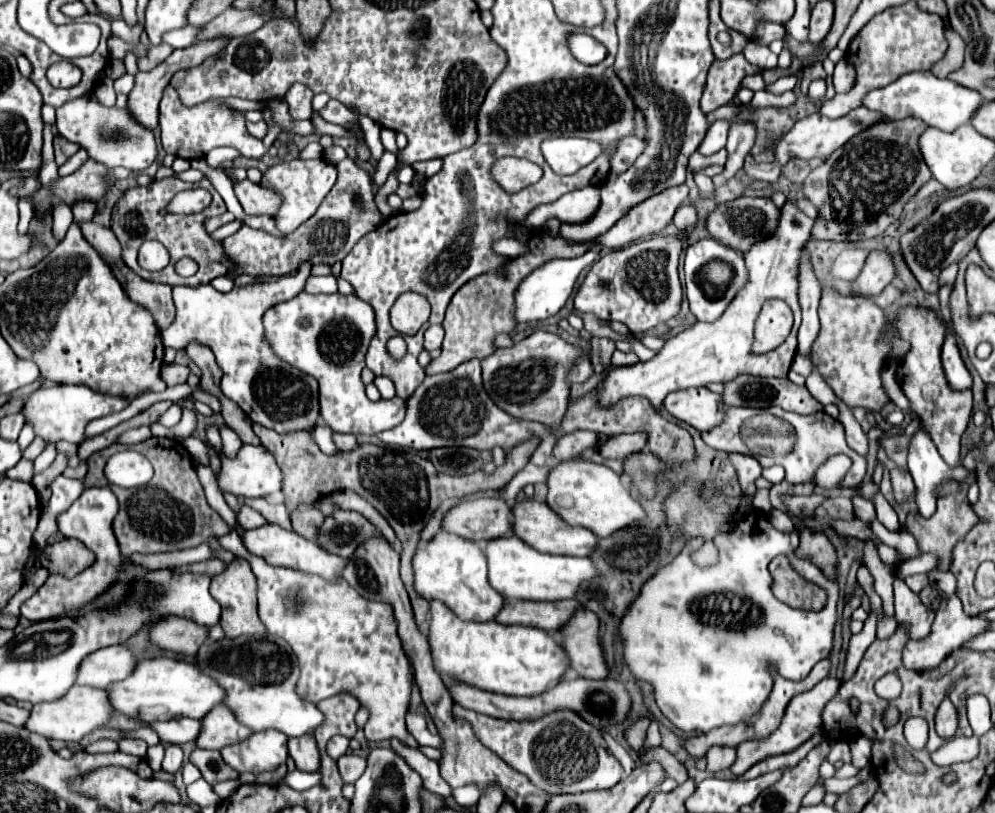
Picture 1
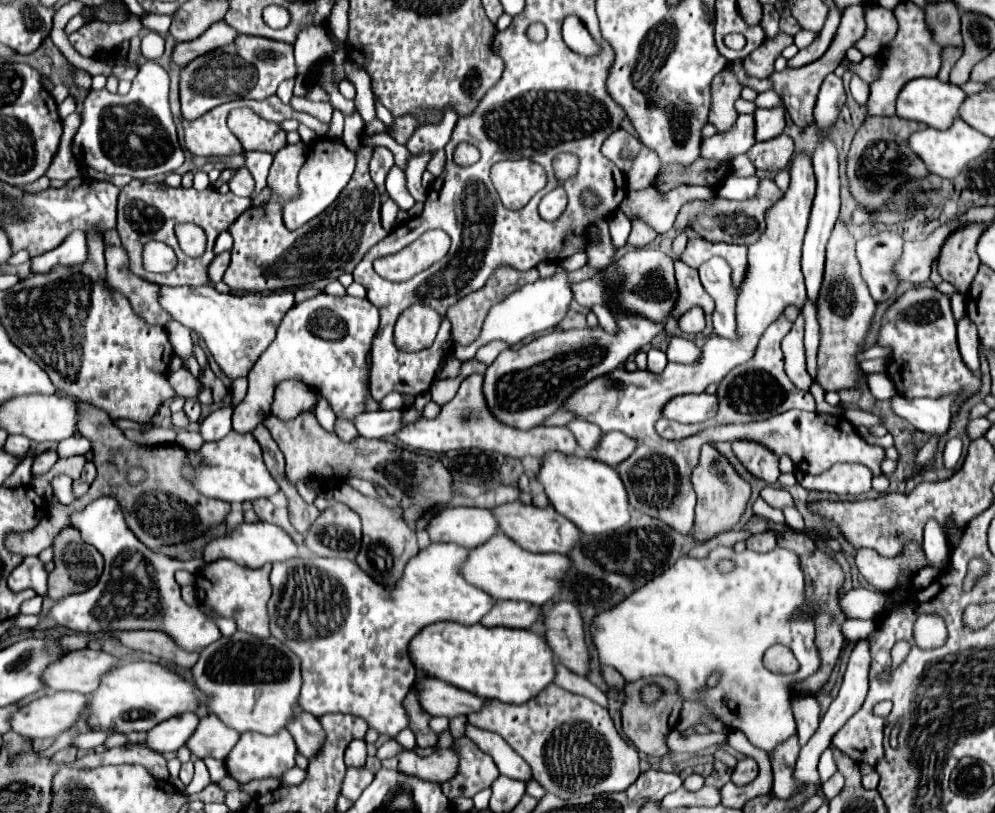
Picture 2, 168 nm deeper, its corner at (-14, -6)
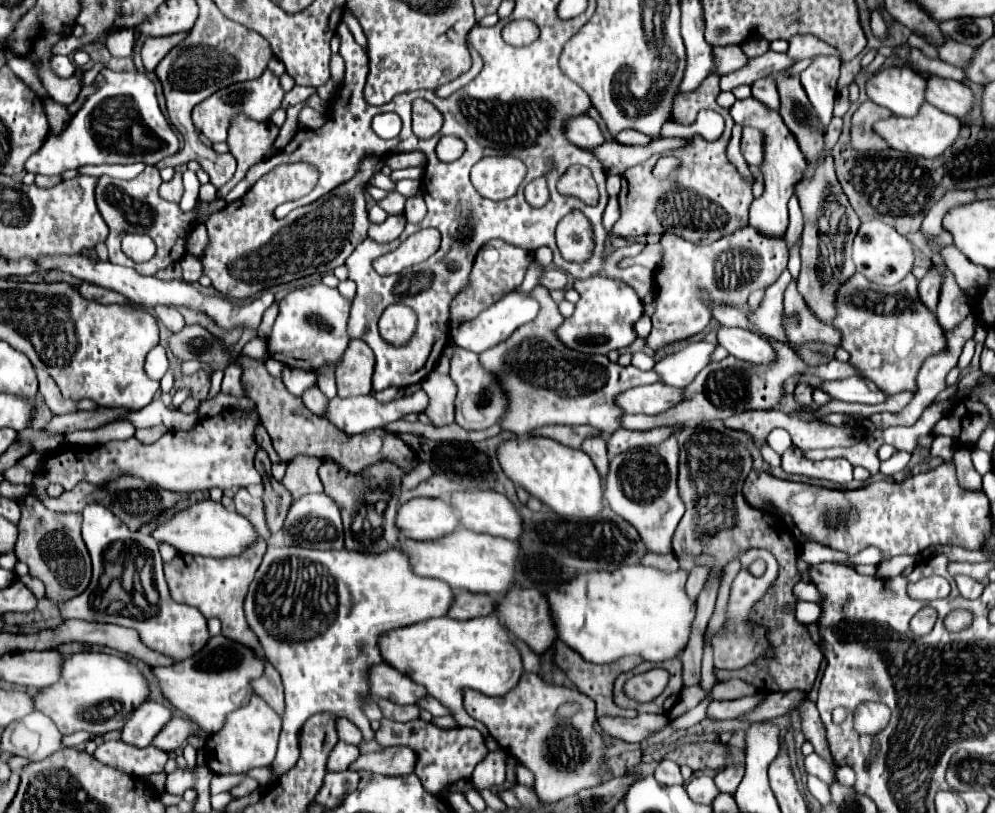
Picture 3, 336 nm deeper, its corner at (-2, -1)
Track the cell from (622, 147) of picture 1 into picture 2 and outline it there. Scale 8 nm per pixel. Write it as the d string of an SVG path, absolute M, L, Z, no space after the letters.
M625 130L613 132L601 146L601 152L605 158L609 158L621 172L629 172L633 166L633 160L641 152L641 140L631 136Z

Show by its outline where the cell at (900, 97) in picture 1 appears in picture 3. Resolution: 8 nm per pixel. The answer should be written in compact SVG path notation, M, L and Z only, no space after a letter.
M887 67L877 71L867 79L865 89L871 101L875 101L881 107L887 107L893 115L901 115L901 117L915 115L919 107L925 103L925 79L919 73L911 71L909 67Z

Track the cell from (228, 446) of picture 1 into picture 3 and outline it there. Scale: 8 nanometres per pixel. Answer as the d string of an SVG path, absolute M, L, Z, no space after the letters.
M323 283L287 293L279 301L279 315L267 341L269 357L277 359L283 365L307 371L319 369L327 363L337 365L351 341L347 335L349 311L351 301L347 301L337 289L331 289Z

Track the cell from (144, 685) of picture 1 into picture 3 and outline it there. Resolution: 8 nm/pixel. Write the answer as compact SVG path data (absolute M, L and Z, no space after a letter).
M81 651L63 657L61 677L51 687L39 689L35 695L35 709L49 715L63 735L87 731L91 735L103 735L109 731L119 731L129 719L133 709L137 709L149 695L149 687L139 669L107 653Z

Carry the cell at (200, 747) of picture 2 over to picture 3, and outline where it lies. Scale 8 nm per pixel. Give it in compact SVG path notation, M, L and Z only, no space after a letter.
M173 717L171 723L167 723L167 727L163 727L163 731L159 731L159 737L155 737L151 741L153 747L161 749L161 751L175 751L179 749L189 735L201 735L201 737L207 737L207 733L203 733L195 723L191 723L189 719L183 719L183 717Z

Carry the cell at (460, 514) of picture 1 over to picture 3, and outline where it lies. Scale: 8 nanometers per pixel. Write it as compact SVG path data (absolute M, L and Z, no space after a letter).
M417 497L399 507L395 525L399 533L409 539L431 541L455 531L459 527L459 517L443 499Z

